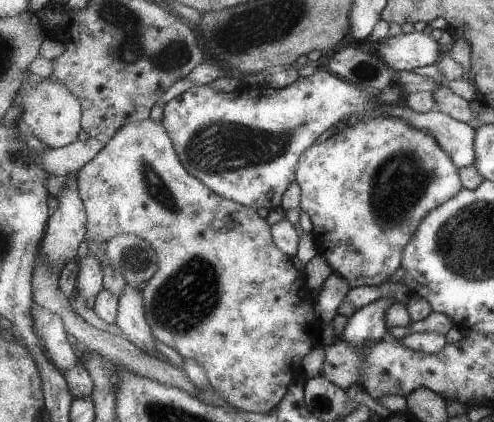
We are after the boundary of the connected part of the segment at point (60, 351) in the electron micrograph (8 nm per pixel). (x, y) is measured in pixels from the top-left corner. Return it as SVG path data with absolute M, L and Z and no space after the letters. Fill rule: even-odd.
M35 307L33 310L35 332L41 338L41 346L51 356L53 364L65 375L65 370L73 368L79 358L75 354L73 345L67 340L65 322L61 320L59 314L53 313L40 307Z

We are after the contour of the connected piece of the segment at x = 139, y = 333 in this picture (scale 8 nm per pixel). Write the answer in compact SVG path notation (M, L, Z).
M129 282L127 286L127 292L119 298L117 325L137 348L147 354L157 354L157 339L146 317L143 290L138 290L135 284Z

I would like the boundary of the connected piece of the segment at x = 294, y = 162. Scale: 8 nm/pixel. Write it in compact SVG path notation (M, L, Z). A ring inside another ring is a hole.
M317 71L309 77L299 77L293 84L274 89L268 85L260 88L241 86L232 92L215 90L213 86L192 86L189 90L171 99L164 108L163 124L172 137L177 154L185 168L199 178L217 194L227 200L250 206L253 210L260 208L279 208L283 194L287 188L296 182L298 165L302 154L305 154L312 144L319 140L319 136L337 122L347 120L355 114L359 114L359 121L377 118L377 116L397 116L407 120L413 128L423 130L441 144L441 148L452 156L453 162L461 168L475 165L475 138L477 129L449 114L437 110L428 113L420 113L411 109L407 104L377 104L373 92L357 86L357 84L331 74L331 72Z

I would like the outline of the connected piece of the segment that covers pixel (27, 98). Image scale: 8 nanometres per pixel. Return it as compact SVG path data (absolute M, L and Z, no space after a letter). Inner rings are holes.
M50 77L43 78L39 82L23 86L17 100L23 106L20 119L24 127L47 147L61 148L80 138L84 108L81 100L65 84L57 84Z

